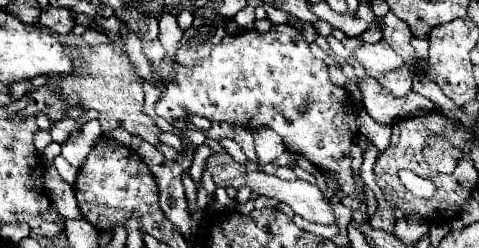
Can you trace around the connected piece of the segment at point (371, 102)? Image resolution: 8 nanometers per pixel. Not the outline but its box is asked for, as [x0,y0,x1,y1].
[359,78,437,124]

